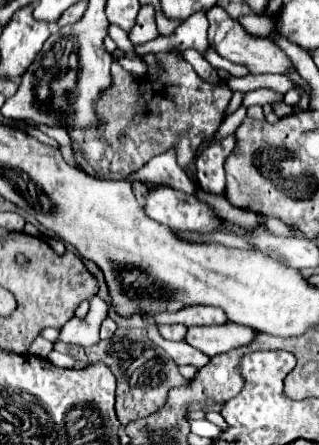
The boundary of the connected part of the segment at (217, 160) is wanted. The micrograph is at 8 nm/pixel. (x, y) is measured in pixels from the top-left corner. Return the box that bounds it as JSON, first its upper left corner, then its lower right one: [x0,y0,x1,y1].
[196,135,236,194]

